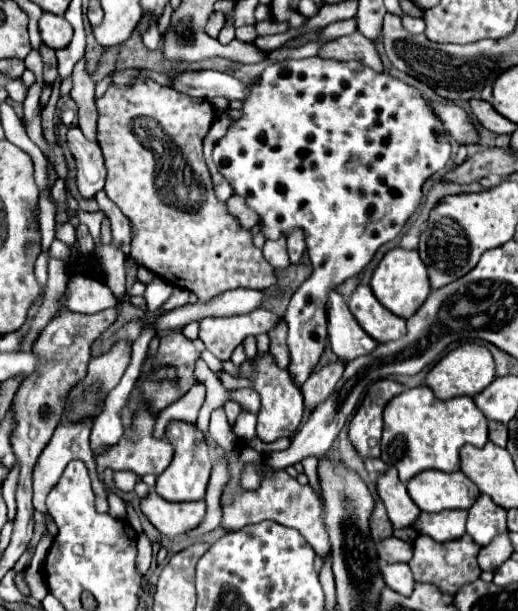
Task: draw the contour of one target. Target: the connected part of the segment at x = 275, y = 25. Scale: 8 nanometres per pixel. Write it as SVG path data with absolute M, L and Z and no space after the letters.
M269 20L269 22L257 22L255 24L255 30L257 30L257 36L271 36L271 34L283 34L285 30L287 30L289 26L283 22L273 22L273 20Z

